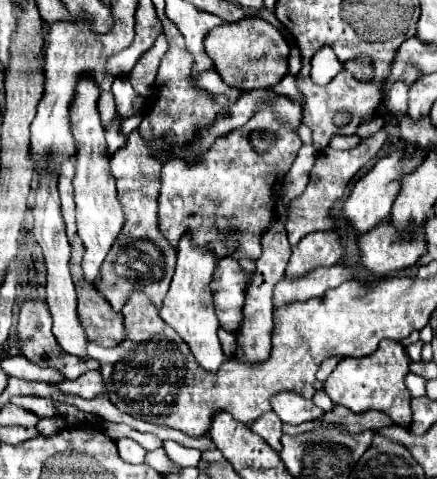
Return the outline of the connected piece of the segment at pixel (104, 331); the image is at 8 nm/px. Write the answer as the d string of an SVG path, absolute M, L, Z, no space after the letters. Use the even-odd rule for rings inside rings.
M72 246L72 278L78 292L78 314L84 322L86 334L90 342L98 342L104 348L112 348L124 340L124 318L122 314L114 312L112 306L106 302L104 296L100 296L98 290L92 290L88 282L84 282L82 276L82 246Z

